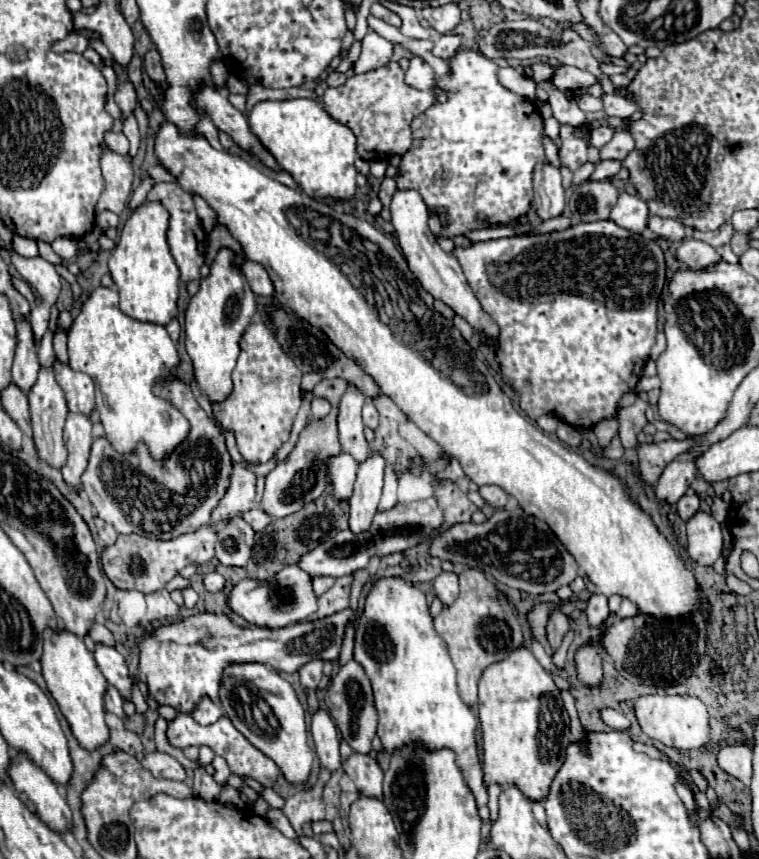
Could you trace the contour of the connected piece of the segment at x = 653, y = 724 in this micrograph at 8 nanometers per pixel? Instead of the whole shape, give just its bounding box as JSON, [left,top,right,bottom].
[636,695,708,749]

